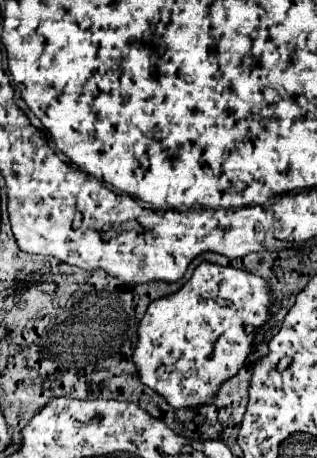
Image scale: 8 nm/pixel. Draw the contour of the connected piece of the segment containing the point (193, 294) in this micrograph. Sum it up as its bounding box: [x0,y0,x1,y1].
[134,263,274,409]

